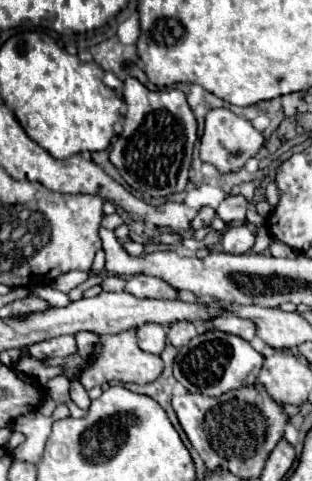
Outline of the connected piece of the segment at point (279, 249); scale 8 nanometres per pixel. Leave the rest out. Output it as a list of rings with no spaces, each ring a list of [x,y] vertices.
[[[272,242],[272,244],[270,244],[270,252],[272,252],[272,256],[276,256],[276,258],[294,258],[294,256],[296,256],[294,250],[292,250],[290,246],[282,244],[282,242]]]

